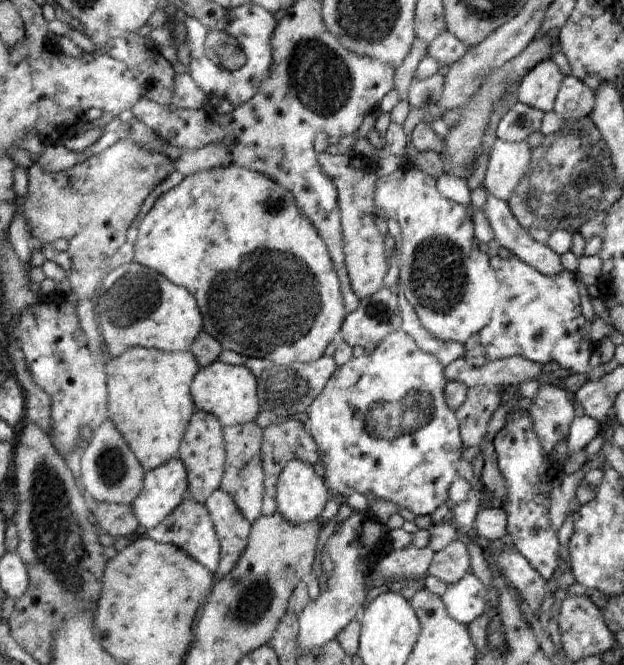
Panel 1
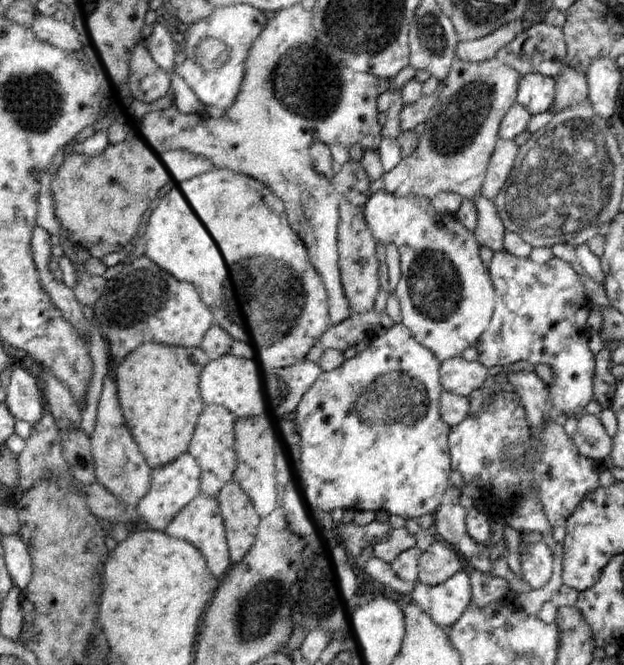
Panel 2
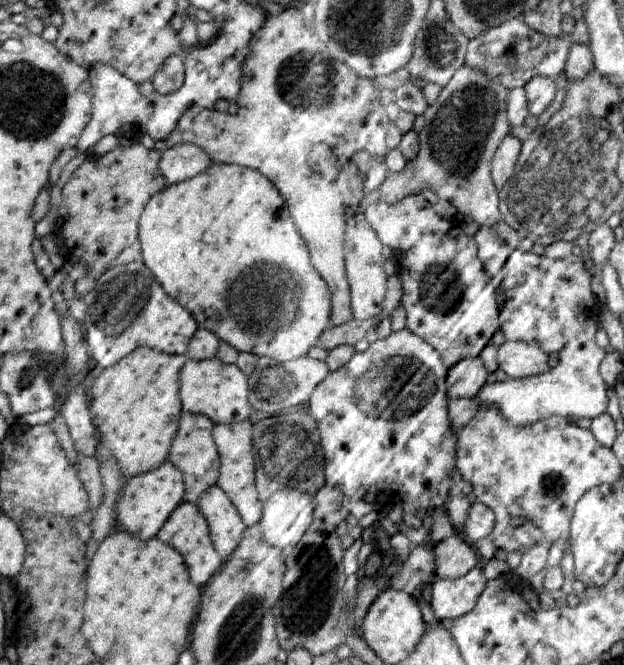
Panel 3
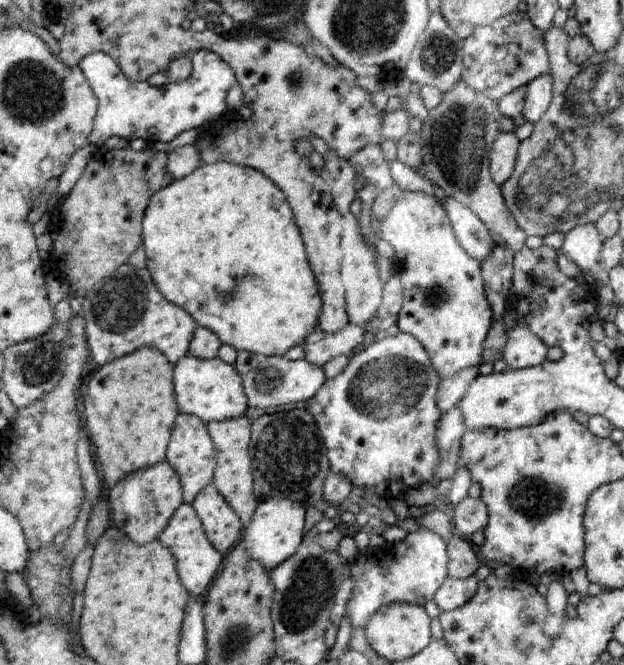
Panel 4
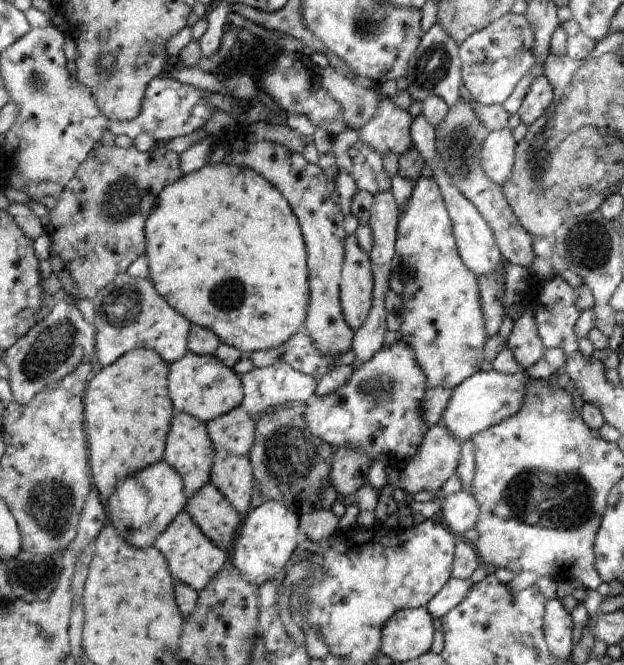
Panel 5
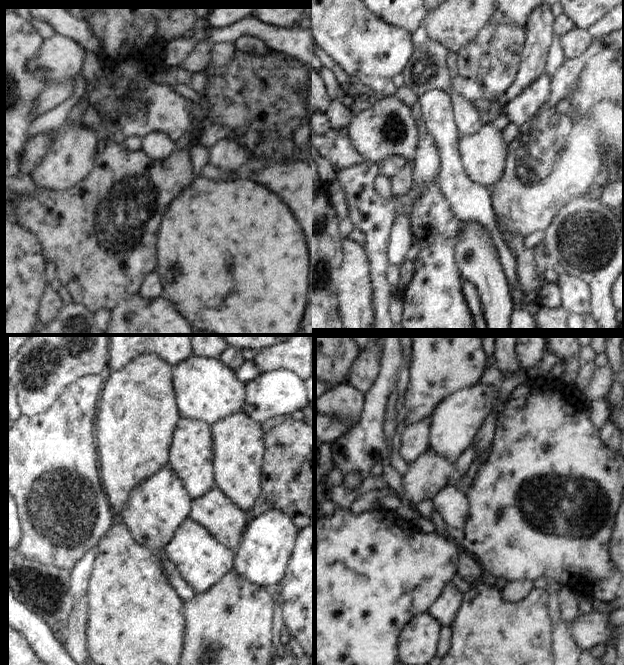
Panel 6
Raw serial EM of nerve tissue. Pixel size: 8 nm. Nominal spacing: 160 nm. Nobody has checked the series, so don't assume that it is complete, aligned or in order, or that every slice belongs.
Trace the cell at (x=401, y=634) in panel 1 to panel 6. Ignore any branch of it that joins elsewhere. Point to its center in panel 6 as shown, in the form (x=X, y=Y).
(x=418, y=643)

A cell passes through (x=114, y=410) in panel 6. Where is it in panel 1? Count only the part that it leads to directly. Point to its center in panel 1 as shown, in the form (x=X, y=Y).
(x=149, y=401)

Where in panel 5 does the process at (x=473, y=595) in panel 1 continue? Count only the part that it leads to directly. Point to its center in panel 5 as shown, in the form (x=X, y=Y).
(x=454, y=592)

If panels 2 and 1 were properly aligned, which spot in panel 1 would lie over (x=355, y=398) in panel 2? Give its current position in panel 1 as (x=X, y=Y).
(x=365, y=394)

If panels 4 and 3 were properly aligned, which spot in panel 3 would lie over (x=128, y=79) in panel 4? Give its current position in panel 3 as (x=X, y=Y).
(x=128, y=79)

